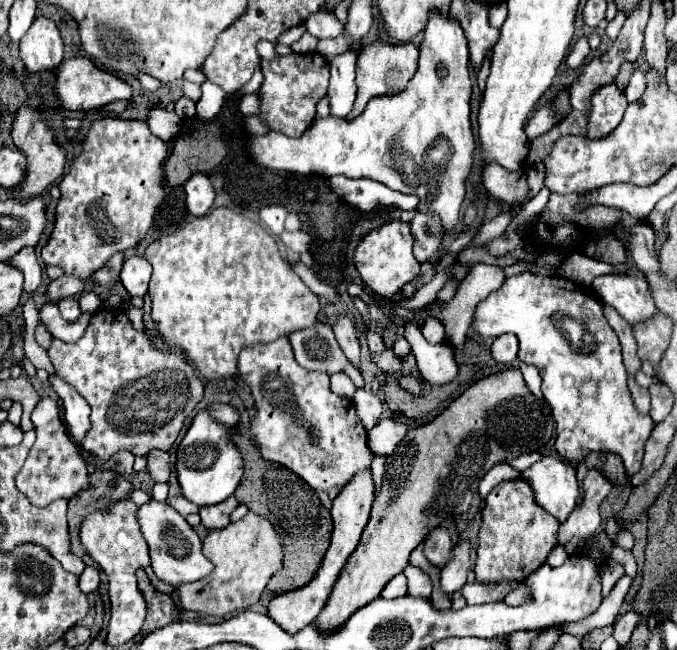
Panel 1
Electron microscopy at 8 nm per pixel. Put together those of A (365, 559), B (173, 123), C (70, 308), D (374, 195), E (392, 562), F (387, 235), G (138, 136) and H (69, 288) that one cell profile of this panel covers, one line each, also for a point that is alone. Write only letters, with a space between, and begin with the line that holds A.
A E
B
C
D
F
G
H

